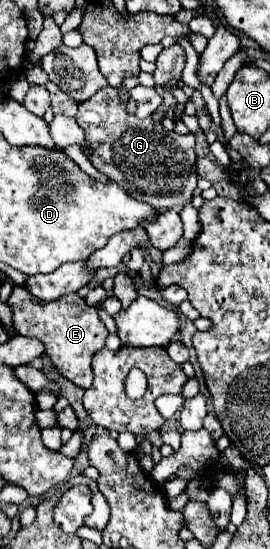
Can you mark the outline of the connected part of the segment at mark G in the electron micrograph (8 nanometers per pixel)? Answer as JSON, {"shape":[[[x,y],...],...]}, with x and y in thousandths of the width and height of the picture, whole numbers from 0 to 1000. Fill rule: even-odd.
{"shape":[[[507,140],[456,148],[441,162],[396,155],[293,191],[285,224],[315,235],[315,257],[330,264],[322,290],[396,319],[411,330],[448,337],[507,366],[537,366],[574,381],[678,377],[707,366],[715,344],[730,341],[730,282],[722,282],[722,246],[656,246],[648,239],[611,239],[567,209],[515,217],[470,202],[470,188],[448,184],[441,166],[507,155]]]}

